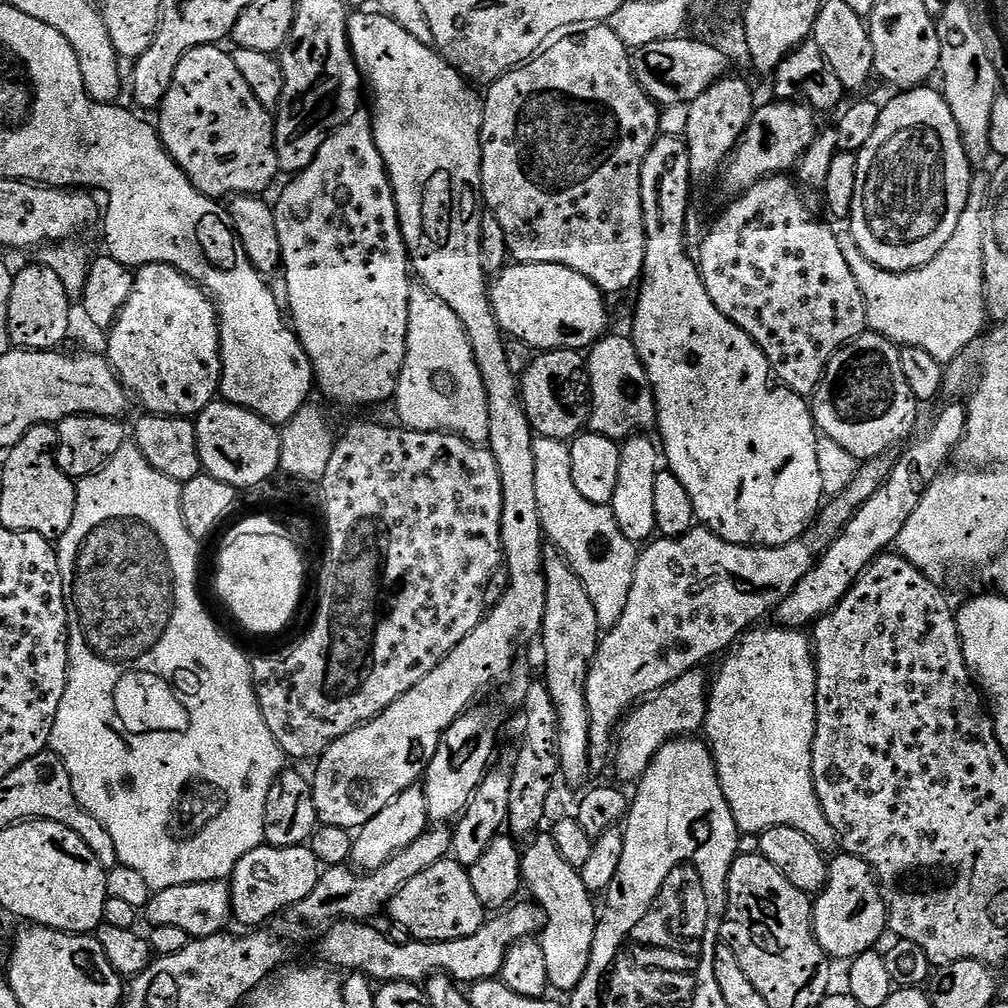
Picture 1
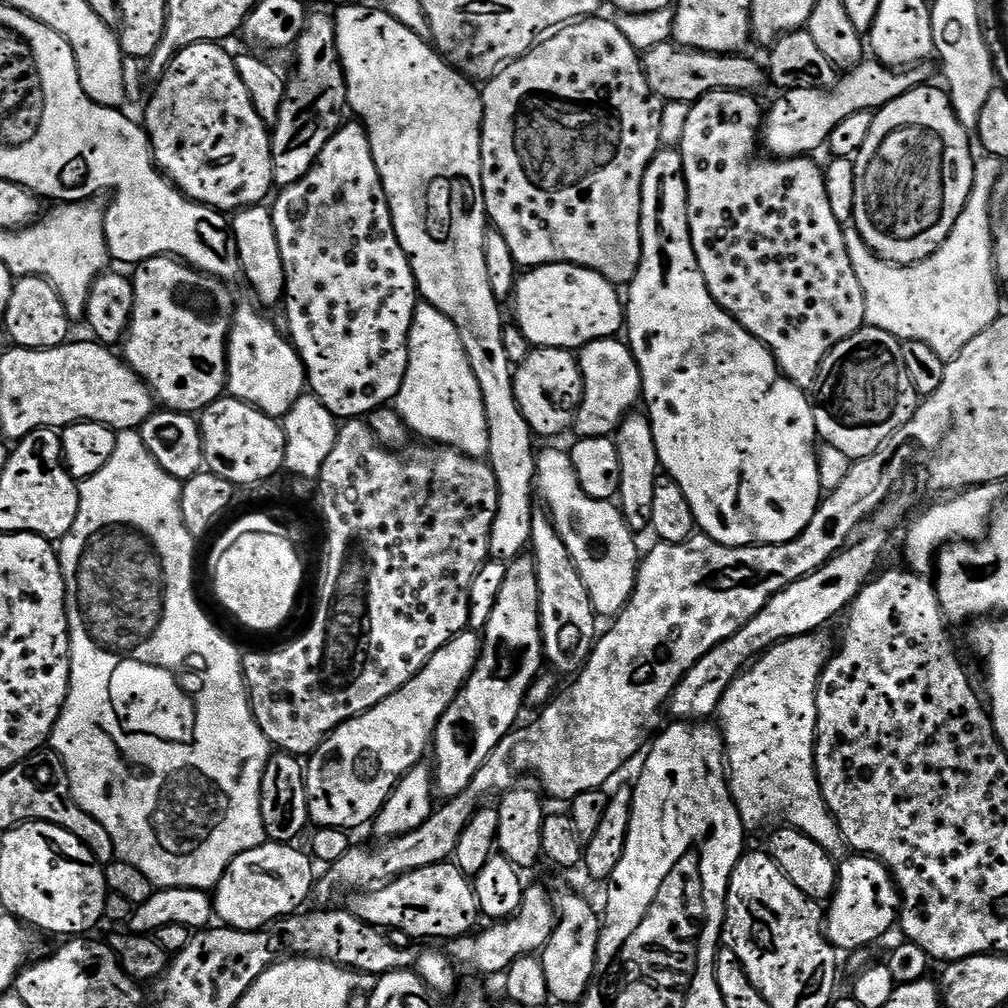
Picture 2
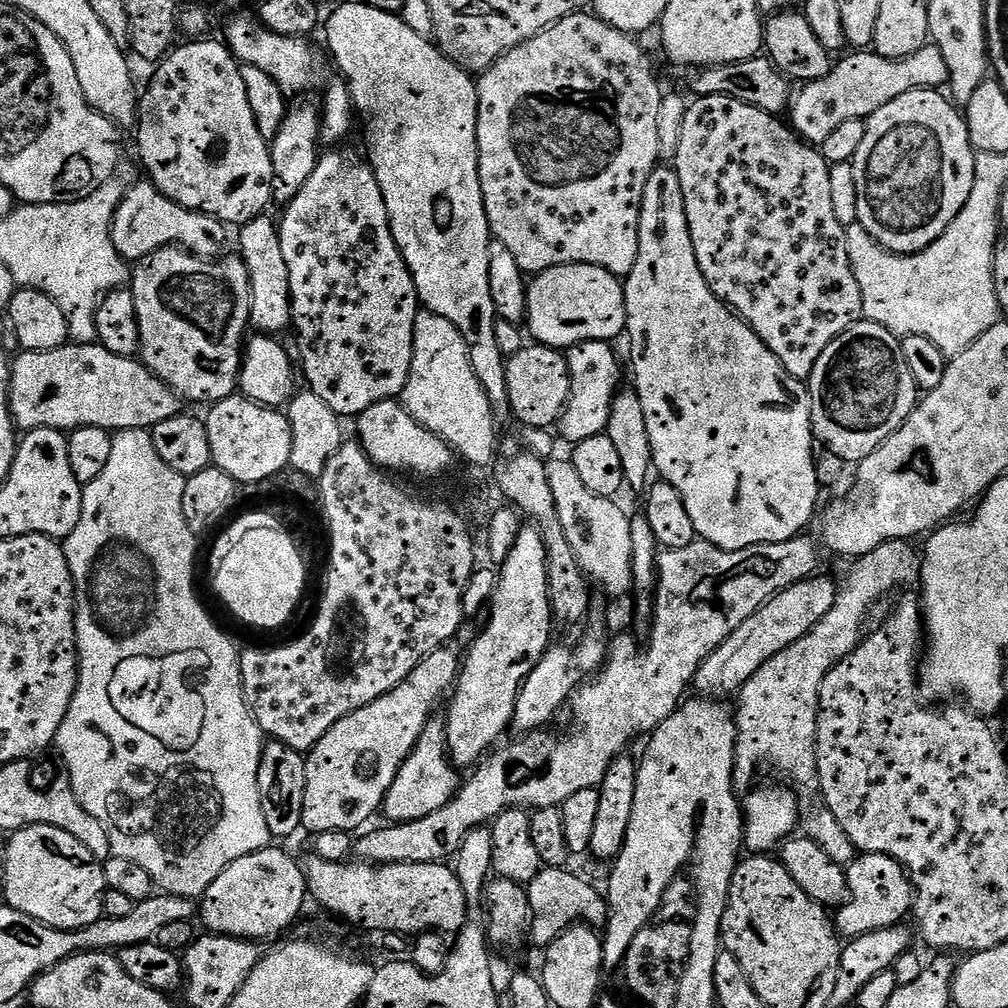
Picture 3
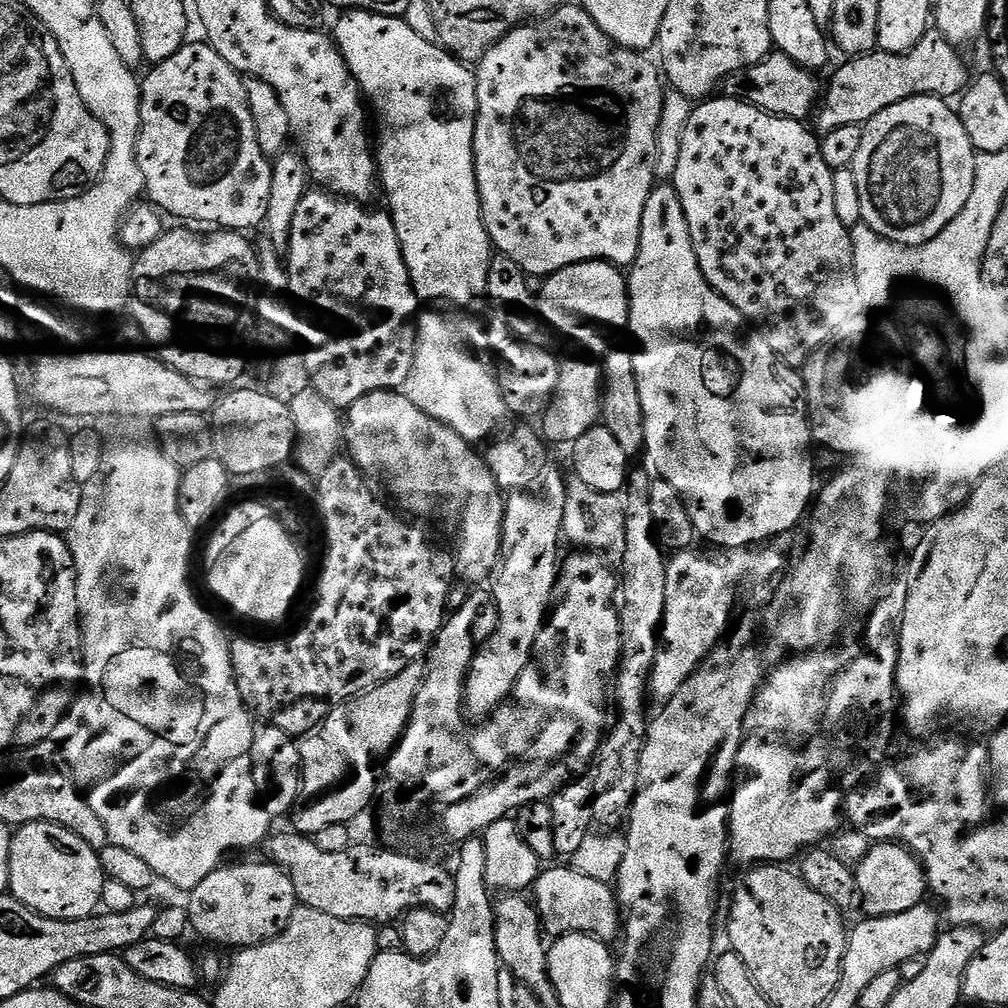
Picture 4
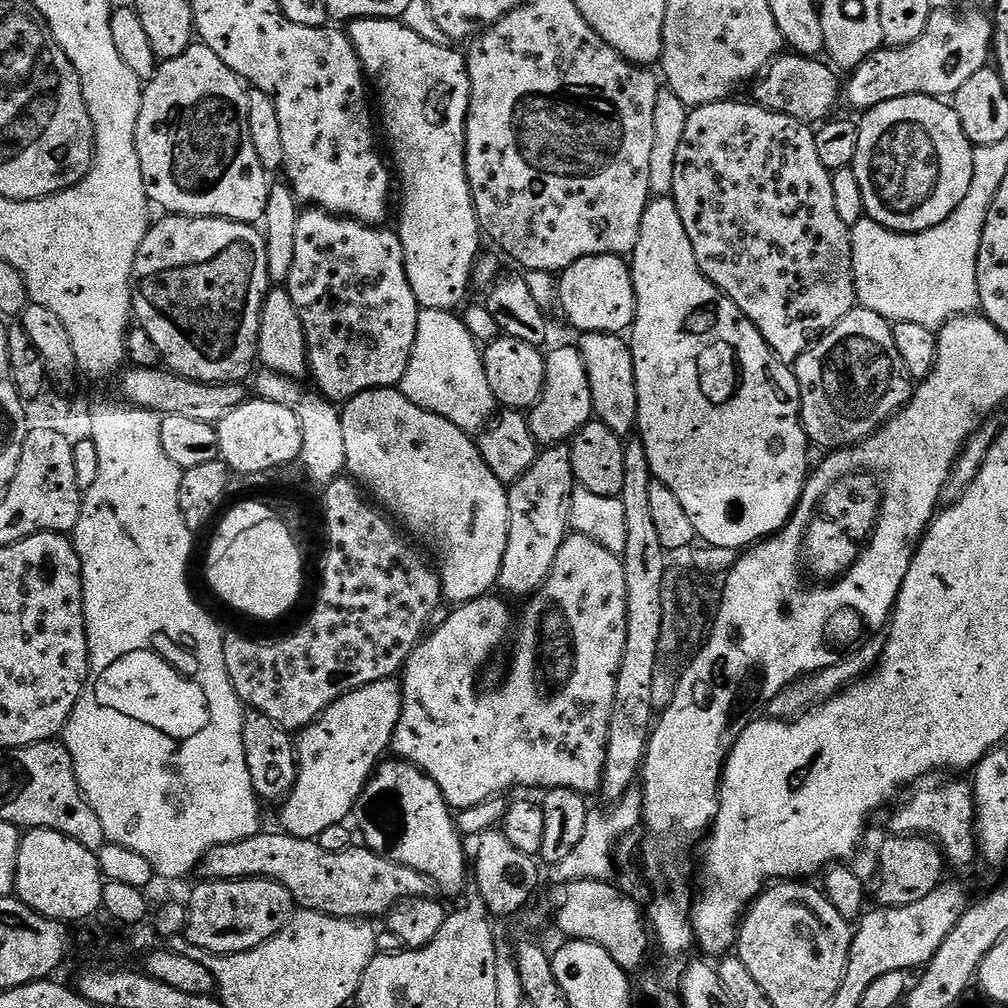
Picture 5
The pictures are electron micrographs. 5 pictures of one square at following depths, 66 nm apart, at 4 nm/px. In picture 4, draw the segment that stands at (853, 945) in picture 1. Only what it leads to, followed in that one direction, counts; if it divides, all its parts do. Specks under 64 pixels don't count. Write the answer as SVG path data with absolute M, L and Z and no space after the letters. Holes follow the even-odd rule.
M876 842L871 845L859 866L854 869L858 890L860 891L860 908L865 917L906 914L914 906L925 903L929 895L928 879L924 867L912 849L895 842Z

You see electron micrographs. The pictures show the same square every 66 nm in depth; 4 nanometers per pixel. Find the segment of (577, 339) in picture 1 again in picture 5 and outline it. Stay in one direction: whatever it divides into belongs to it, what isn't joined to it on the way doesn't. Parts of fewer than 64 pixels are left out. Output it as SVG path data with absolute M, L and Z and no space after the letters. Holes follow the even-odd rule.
M591 256L559 273L560 308L577 328L577 333L611 332L624 334L636 320L636 291L629 261L623 256Z

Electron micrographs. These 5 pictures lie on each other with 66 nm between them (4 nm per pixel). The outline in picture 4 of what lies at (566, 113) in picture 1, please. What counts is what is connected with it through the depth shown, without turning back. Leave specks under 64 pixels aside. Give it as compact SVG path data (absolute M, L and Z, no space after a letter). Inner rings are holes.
M569 2L565 8L535 22L521 24L502 37L475 65L478 114L474 130L474 162L476 181L482 206L482 218L492 240L493 249L499 255L518 262L518 266L530 278L547 278L566 266L581 264L587 260L605 260L607 264L630 266L636 260L642 234L642 210L646 210L646 198L656 187L656 151L658 150L659 118L662 117L666 84L662 72L655 63L647 60L643 51L623 48L616 44L590 18L579 3Z

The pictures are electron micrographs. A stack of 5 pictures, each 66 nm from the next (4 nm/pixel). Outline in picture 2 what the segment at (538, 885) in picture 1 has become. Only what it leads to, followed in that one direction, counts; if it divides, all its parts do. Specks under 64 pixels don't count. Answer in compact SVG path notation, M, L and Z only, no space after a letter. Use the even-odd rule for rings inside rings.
M576 892L555 893L554 907L557 922L548 944L543 948L540 961L542 970L546 970L546 986L549 997L560 1004L579 1005L584 991L596 975L596 955L600 941L601 917L592 909L592 904Z

